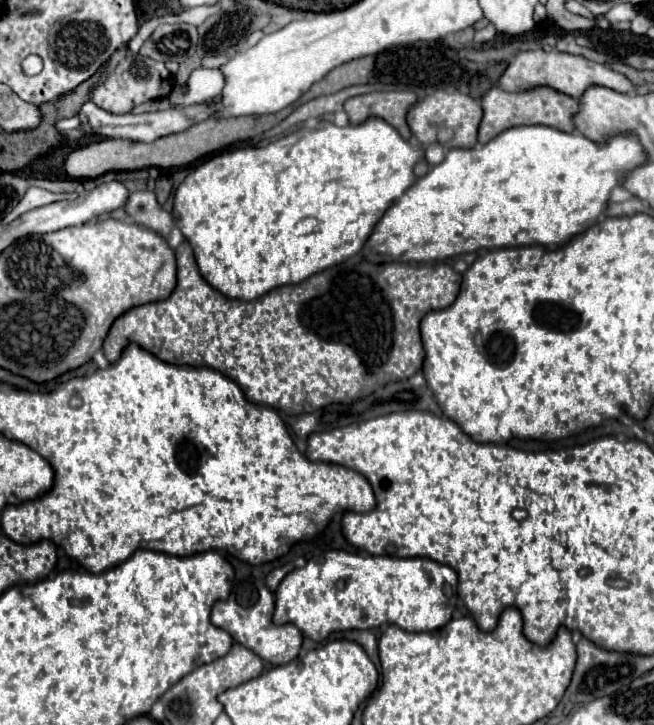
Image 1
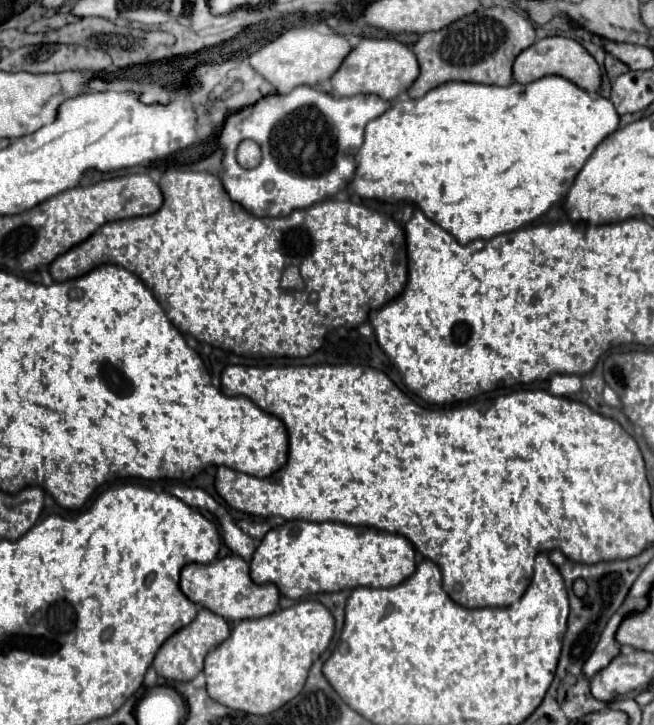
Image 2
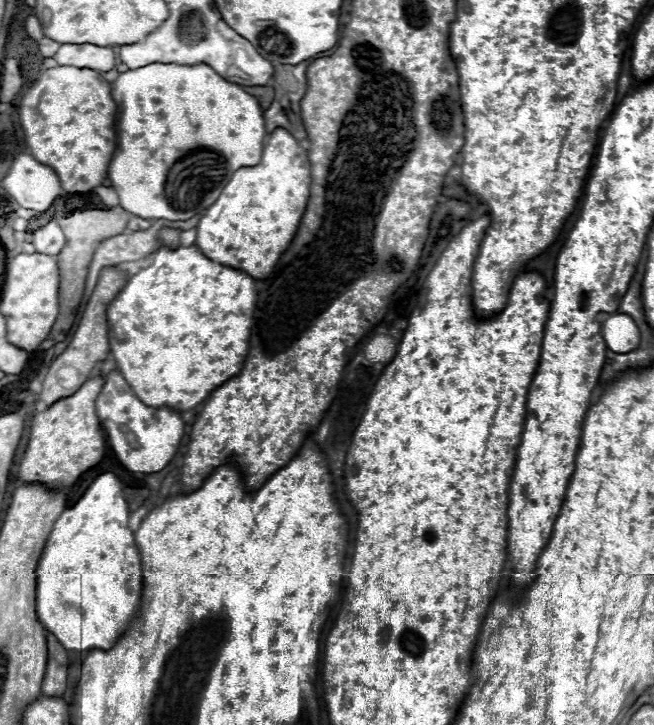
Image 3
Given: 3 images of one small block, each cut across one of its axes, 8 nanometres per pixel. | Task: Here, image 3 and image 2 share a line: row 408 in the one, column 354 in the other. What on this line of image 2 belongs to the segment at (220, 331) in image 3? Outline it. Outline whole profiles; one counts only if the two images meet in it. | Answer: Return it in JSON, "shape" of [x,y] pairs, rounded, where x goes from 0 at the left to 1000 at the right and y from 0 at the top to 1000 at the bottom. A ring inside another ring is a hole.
{"shape":[[[832,105],[810,116],[783,113],[771,121],[682,113],[645,135],[599,143],[596,152],[560,174],[557,199],[544,210],[544,243],[532,257],[550,273],[627,276],[703,337],[731,328],[746,331],[810,309],[856,279],[911,201],[945,174],[948,160],[930,135],[914,130],[908,135],[859,105]]]}

